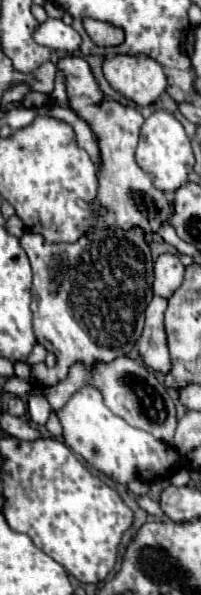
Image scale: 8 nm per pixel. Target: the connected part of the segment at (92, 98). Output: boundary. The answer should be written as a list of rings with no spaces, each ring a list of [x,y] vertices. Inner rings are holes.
[[[64,57],[60,59],[58,69],[66,73],[66,93],[74,113],[80,119],[84,119],[90,125],[90,129],[96,133],[98,147],[102,153],[102,171],[98,173],[98,183],[100,183],[98,201],[108,209],[108,213],[98,219],[96,229],[142,227],[146,233],[156,233],[162,221],[170,219],[172,207],[166,195],[154,187],[152,177],[144,173],[134,159],[134,149],[140,139],[140,127],[144,123],[144,117],[140,115],[138,109],[124,107],[112,99],[106,99],[84,59]],[[98,101],[102,101],[102,105],[98,105]]]

